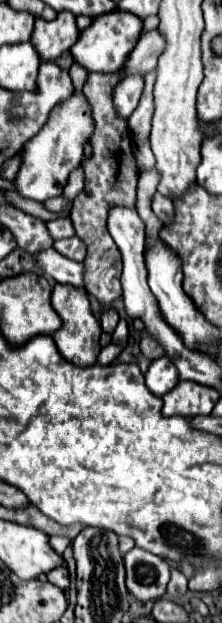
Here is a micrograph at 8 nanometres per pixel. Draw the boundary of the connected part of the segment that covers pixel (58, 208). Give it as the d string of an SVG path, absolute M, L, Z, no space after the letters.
M63 195L59 197L53 197L53 199L47 199L47 203L43 203L45 209L53 211L53 213L63 213L63 211L69 211L71 209L71 201L67 201Z

